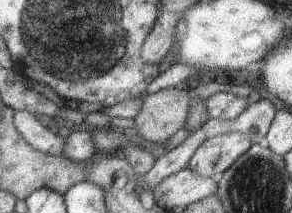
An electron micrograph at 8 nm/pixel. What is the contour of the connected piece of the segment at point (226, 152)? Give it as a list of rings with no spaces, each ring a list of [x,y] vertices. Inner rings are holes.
[[[247,132],[218,135],[198,148],[189,168],[203,177],[220,178],[253,146],[254,139]]]

